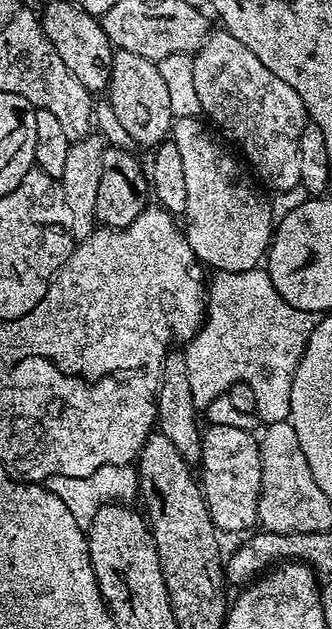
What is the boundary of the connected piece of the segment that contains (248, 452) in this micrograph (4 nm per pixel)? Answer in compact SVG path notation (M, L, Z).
M209 425L202 434L198 470L204 503L217 531L251 531L257 525L258 496L262 488L262 460L257 435L242 428Z

